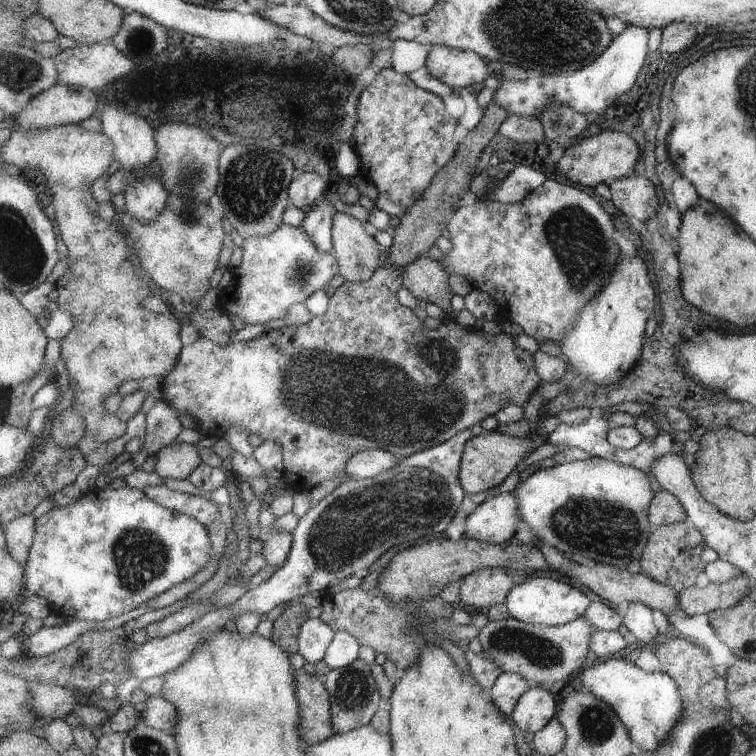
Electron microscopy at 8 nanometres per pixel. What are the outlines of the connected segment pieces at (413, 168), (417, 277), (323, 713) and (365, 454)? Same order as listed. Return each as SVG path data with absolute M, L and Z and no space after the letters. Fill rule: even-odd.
M393 68L381 70L361 93L356 104L356 117L358 119L352 138L363 168L360 175L379 189L380 197L375 206L391 216L402 218L419 202L434 178L454 160L460 149L463 121L447 112L442 97L419 87L410 75Z
M423 257L409 263L404 272L404 286L418 299L435 303L451 315L453 292L449 274L441 261Z
M305 670L296 671L294 683L301 712L300 736L305 744L317 744L334 734L330 694L324 679Z
M369 449L357 453L346 466L347 477L371 478L392 471L400 462L398 456L385 450Z

